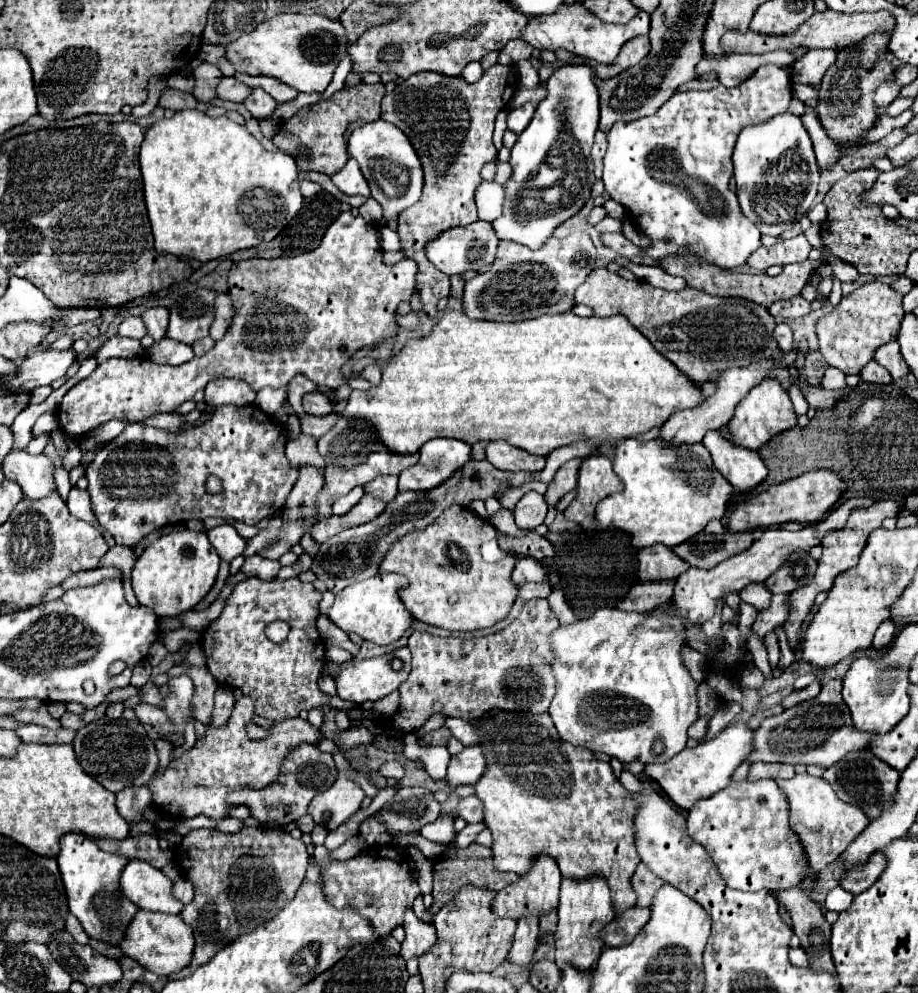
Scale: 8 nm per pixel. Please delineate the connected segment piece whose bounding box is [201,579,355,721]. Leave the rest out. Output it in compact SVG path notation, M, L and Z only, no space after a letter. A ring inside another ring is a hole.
M247 579L243 583L237 583L227 605L223 607L223 613L217 621L209 625L209 629L203 633L201 647L207 655L207 669L215 677L219 685L227 687L237 687L243 691L243 695L253 699L255 715L263 719L273 719L273 721L285 721L291 717L299 717L299 713L305 709L313 707L323 707L331 705L341 711L351 711L355 705L347 703L343 699L327 697L319 691L317 687L317 677L323 671L326 663L325 643L321 641L315 621L319 617L319 601L321 593L311 585L311 583L301 583L299 579L287 579L287 581L263 581L263 579ZM271 621L285 621L289 623L291 631L283 643L273 643L265 635L265 625Z

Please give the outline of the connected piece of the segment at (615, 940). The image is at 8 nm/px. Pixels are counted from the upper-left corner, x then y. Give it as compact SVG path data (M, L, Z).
M645 907L627 909L621 917L613 919L609 925L605 925L605 929L601 933L601 939L609 947L627 945L627 943L631 943L635 939L635 935L649 921L649 917L651 917L651 911L645 909Z

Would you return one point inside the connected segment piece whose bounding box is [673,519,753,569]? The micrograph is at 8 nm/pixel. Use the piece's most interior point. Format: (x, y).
(715, 544)

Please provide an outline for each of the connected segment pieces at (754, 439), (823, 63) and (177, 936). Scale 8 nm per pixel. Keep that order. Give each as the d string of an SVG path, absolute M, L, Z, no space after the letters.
M763 379L757 387L753 387L735 407L735 415L729 421L729 433L731 433L731 443L739 447L747 447L751 451L759 451L771 437L775 437L781 431L793 429L797 425L797 415L793 411L789 393L779 387L775 379Z
M809 49L803 57L799 57L793 63L791 81L817 87L827 69L835 63L835 57L837 53L831 49Z
M141 909L131 921L127 935L119 947L127 957L135 959L147 971L167 977L171 973L177 973L189 967L193 959L193 949L195 949L195 937L191 927L179 915L165 915L165 913L153 913L153 911Z

